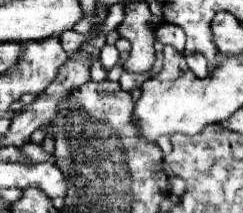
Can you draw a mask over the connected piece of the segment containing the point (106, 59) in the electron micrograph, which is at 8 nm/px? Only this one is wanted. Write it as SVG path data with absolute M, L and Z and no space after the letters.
M104 45L102 53L100 53L100 61L106 67L106 71L110 71L120 59L120 51L116 49L116 45Z

